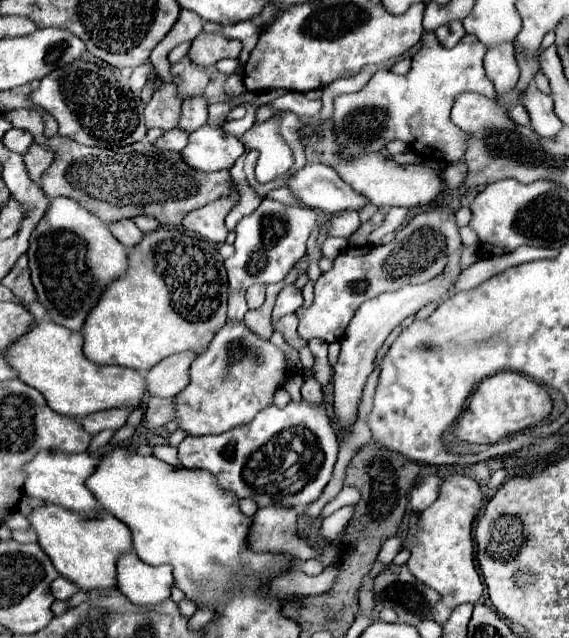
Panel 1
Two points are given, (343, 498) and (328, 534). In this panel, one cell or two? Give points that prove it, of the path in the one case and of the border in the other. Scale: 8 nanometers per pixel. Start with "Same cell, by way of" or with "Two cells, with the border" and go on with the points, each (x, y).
Two cells, with the border (323, 519), (327, 519), (331, 514), (333, 514), (333, 512), (336, 512), (337, 510), (339, 510), (339, 508), (342, 508), (343, 506), (354, 505)

